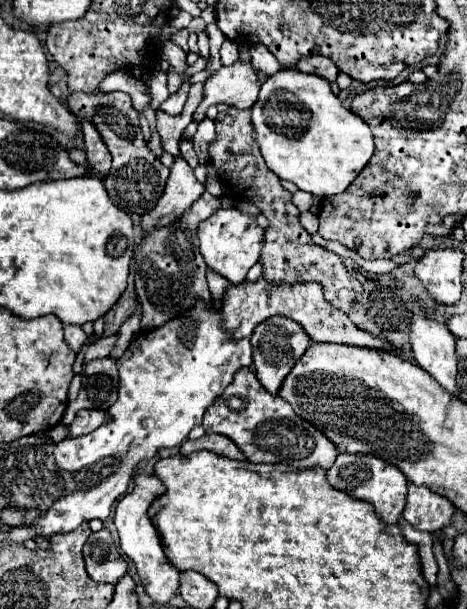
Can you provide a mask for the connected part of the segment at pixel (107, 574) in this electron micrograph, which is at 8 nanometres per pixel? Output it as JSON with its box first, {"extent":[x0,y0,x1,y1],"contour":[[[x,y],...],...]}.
{"extent":[83,527,127,583],"contour":[[[107,527],[89,535],[83,547],[83,557],[87,573],[93,581],[117,583],[127,573],[127,563],[119,555],[119,549]]]}

